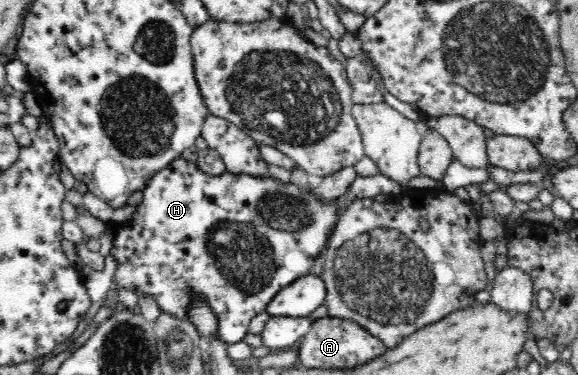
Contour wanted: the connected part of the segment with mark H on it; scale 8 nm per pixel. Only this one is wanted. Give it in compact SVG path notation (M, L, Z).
M181 156L173 159L167 167L163 167L155 172L155 175L149 179L147 185L142 189L142 200L136 205L136 211L130 220L125 222L110 222L106 227L113 230L115 233L112 239L112 248L110 254L117 261L117 270L114 274L115 287L123 287L129 291L142 291L151 299L157 302L157 305L163 311L170 313L175 319L189 319L189 309L191 309L191 301L200 299L208 303L211 311L217 316L216 337L220 337L221 341L231 347L233 343L244 341L244 337L248 334L247 327L249 322L255 315L266 311L267 304L278 294L284 287L291 285L295 279L309 275L313 261L321 255L328 245L327 239L339 221L339 215L349 207L349 203L353 203L358 198L374 198L381 194L397 195L403 190L403 184L393 181L381 174L376 174L369 177L357 176L354 182L348 187L348 190L332 203L327 203L319 200L313 190L309 188L309 192L299 190L299 187L292 182L279 182L271 176L251 176L247 174L232 174L225 172L223 175L212 176L203 173L193 161L185 161Z

